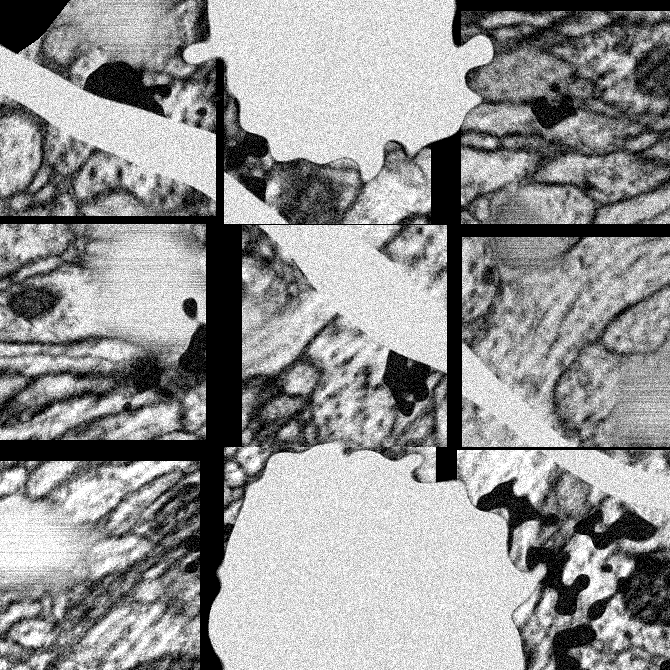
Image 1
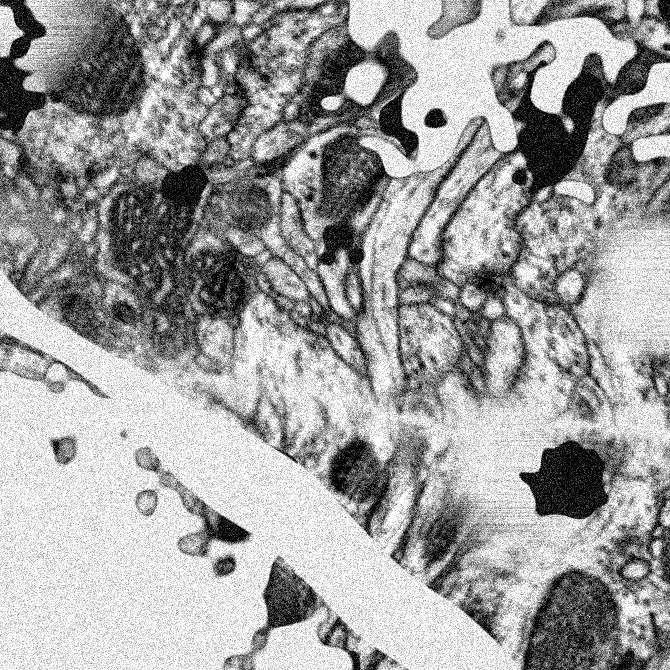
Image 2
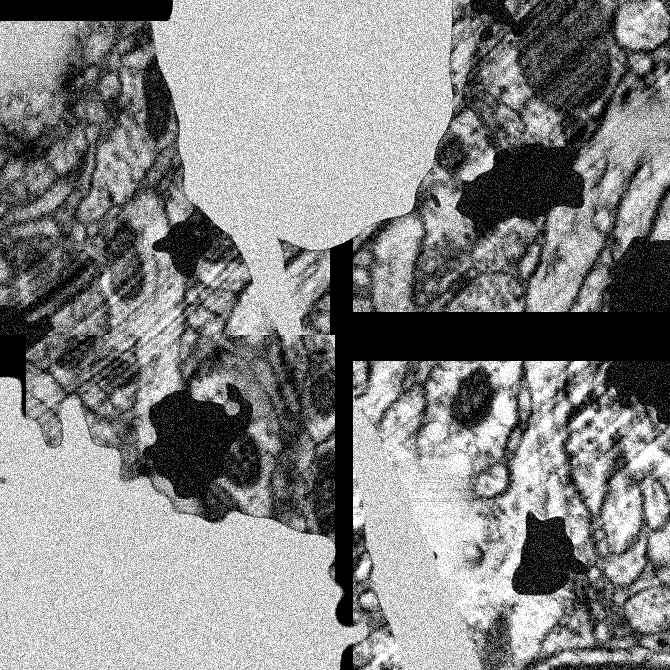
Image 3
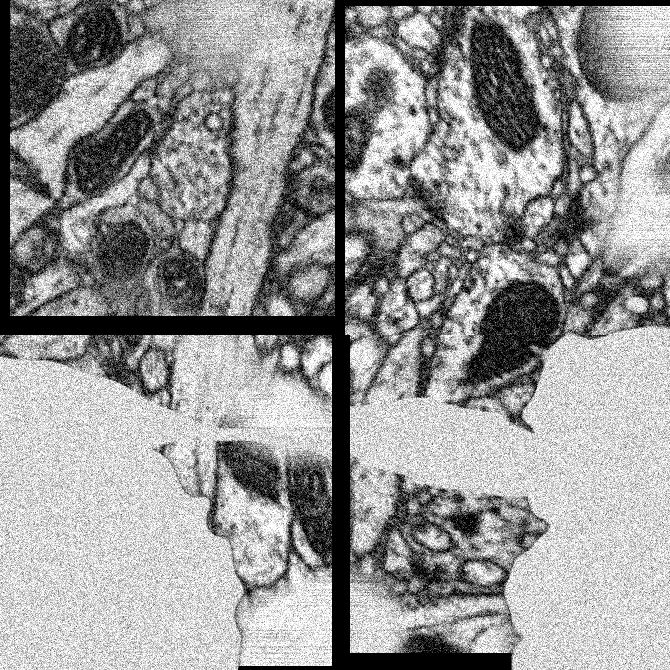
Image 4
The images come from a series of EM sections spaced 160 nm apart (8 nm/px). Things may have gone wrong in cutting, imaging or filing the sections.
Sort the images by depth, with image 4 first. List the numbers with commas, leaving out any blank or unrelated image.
4, 3, 2, 1

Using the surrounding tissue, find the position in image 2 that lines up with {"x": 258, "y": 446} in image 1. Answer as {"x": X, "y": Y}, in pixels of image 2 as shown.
{"x": 301, "y": 262}

